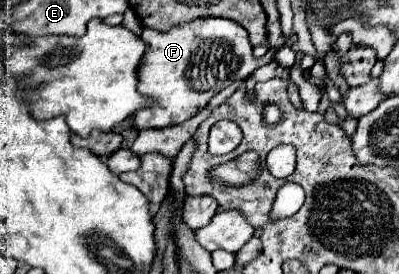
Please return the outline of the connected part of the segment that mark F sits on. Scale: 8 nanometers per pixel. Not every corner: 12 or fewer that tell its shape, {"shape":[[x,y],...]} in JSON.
{"shape":[[215,16],[143,28],[139,130],[193,118],[265,62]]}

